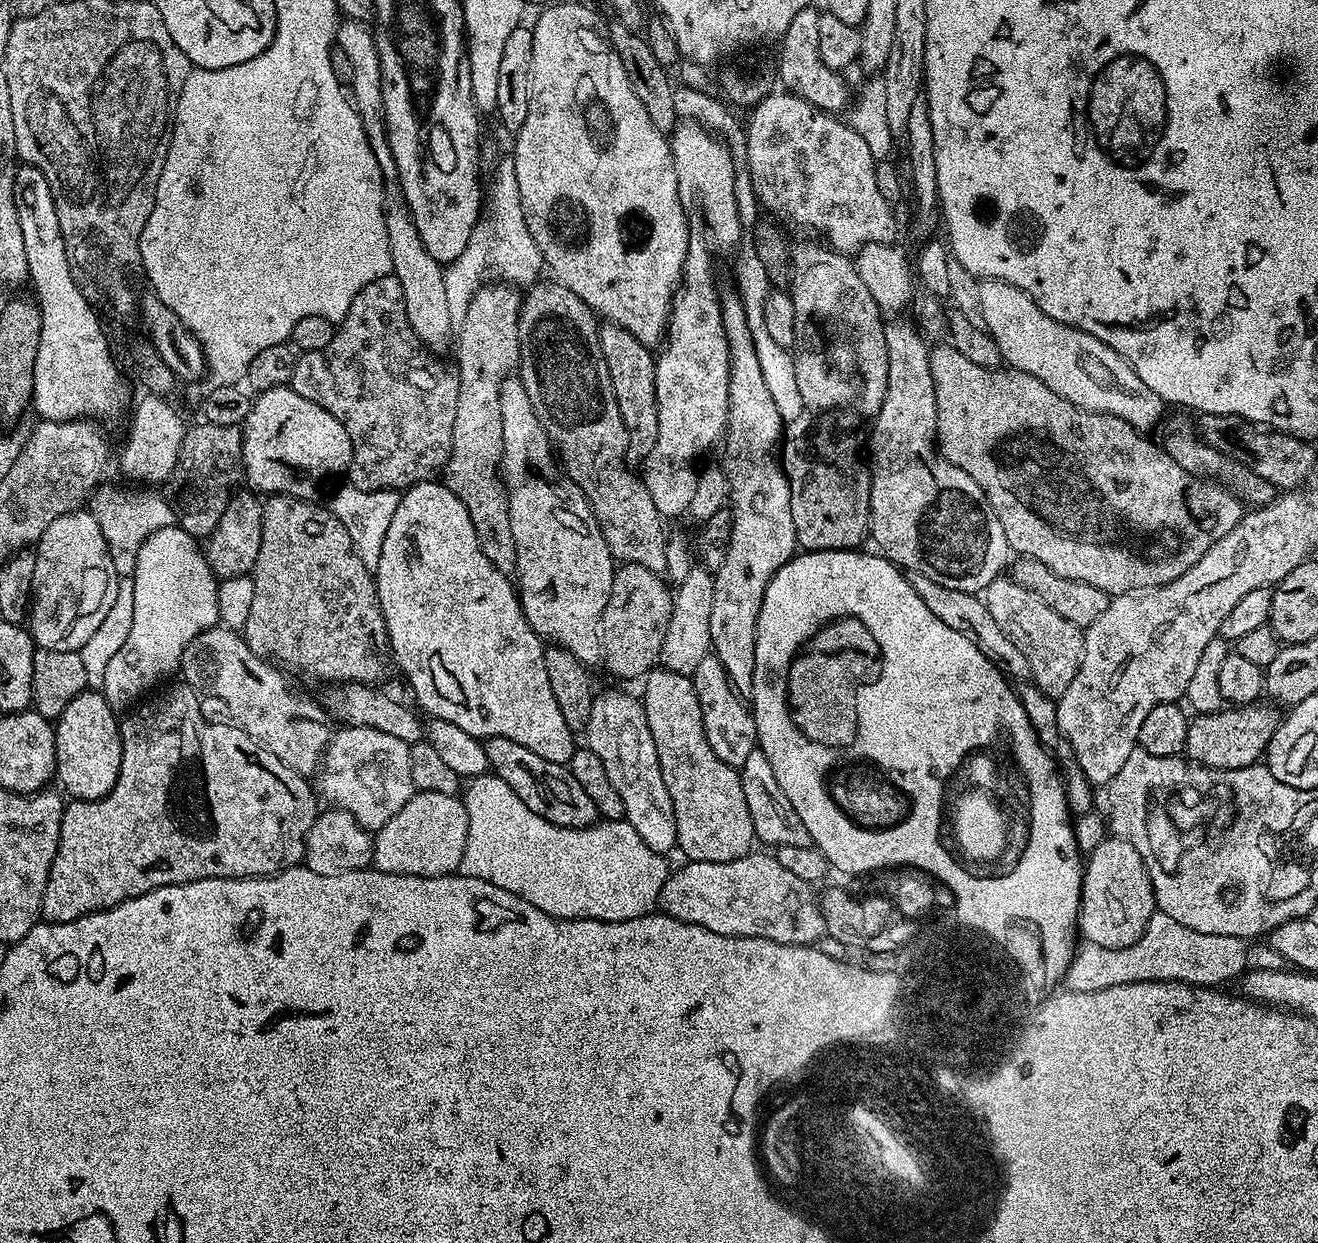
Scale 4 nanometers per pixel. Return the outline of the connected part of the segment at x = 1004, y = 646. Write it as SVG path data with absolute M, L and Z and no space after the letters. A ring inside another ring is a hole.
M917 572L911 573L910 579L918 598L922 598L922 602L926 602L926 606L930 606L930 610L938 618L942 618L942 622L946 622L946 626L950 626L950 630L958 630L958 634L976 641L982 654L986 654L986 658L990 658L993 664L999 666L1005 673L1013 672L1016 676L1024 677L1029 675L1030 662L1026 662L1026 654L1022 654L1022 650L1018 650L1018 646L1014 646L1014 642L1008 637L1006 630L1002 630L1002 626L998 626L998 622L994 622L990 610L986 610L984 601L979 595L962 590L950 590L946 586L934 582L934 578L926 578Z

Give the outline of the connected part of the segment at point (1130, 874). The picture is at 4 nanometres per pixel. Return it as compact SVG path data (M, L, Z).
M1109 835L1093 852L1087 853L1078 921L1079 935L1085 941L1102 947L1130 946L1142 937L1155 911L1154 890L1142 862L1142 854L1138 854L1130 842L1121 836Z

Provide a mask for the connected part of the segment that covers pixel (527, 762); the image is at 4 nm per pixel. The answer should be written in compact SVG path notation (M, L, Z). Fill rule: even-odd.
M490 736L483 741L488 759L488 767L534 814L546 818L567 828L585 828L597 823L598 813L594 802L590 802L586 790L578 786L578 778L567 766L558 762L546 762L546 758L538 758L534 750L526 750L526 746L518 746L518 742L510 742L505 736Z

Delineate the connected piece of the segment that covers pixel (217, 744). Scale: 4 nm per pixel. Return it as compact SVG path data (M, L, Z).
M180 682L177 688L166 689L161 696L156 696L153 700L145 699L143 703L133 707L119 721L122 762L118 770L118 782L114 782L112 789L102 798L97 800L69 799L64 805L58 850L54 854L54 862L50 866L50 874L46 882L46 890L42 894L42 906L40 907L41 917L47 923L74 922L86 914L113 908L122 902L133 900L162 886L189 884L195 880L205 880L206 878L244 880L248 876L275 876L278 872L285 872L287 868L297 867L303 861L304 839L310 826L314 826L318 815L318 807L316 808L318 796L313 785L311 788L305 777L290 770L290 766L286 766L286 762L274 758L274 754L270 754L270 750L266 750L258 741L250 738L250 734L237 728L235 723L211 724L204 717L203 710L200 709L199 699L201 700L201 697L195 688Z

